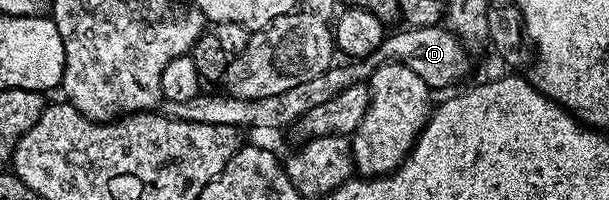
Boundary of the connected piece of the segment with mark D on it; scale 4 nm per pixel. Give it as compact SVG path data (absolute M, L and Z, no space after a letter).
M433 25L431 27L403 28L403 31L386 35L383 43L371 54L352 59L345 64L332 65L327 71L315 78L301 82L279 95L267 98L241 99L232 94L197 93L191 100L176 102L163 98L157 107L158 115L172 120L203 122L213 125L231 125L236 128L251 126L261 130L279 130L297 118L306 117L315 106L331 101L336 94L349 89L351 85L366 83L373 76L378 66L387 63L400 63L415 71L419 78L431 90L447 88L461 79L469 68L466 47L446 27Z

